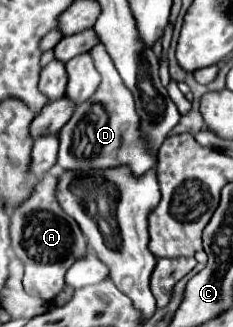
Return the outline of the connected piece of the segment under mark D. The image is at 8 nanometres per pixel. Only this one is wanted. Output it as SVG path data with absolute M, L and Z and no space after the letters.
M98 42L88 54L92 56L96 70L100 72L102 82L94 92L94 96L84 104L80 104L74 110L74 116L68 120L68 124L58 132L60 152L56 164L62 170L92 170L92 168L110 168L118 164L128 164L134 174L144 174L148 168L156 164L156 158L150 156L148 144L142 142L132 92L124 86L102 42Z

